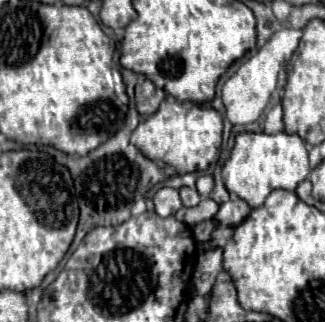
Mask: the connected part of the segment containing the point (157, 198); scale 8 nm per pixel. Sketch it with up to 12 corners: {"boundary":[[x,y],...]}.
{"boundary":[[160,188],[154,194],[154,210],[166,218],[182,208],[178,190]]}

